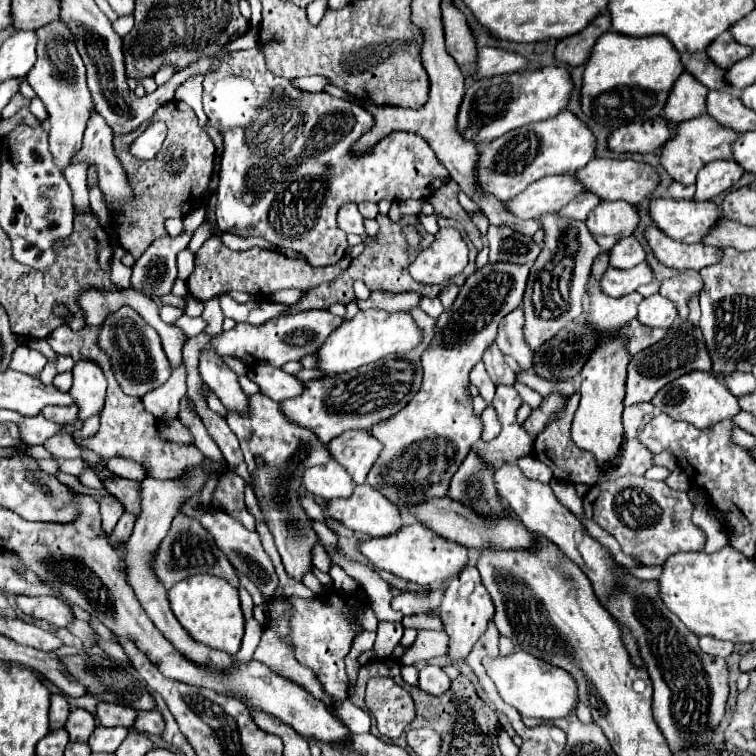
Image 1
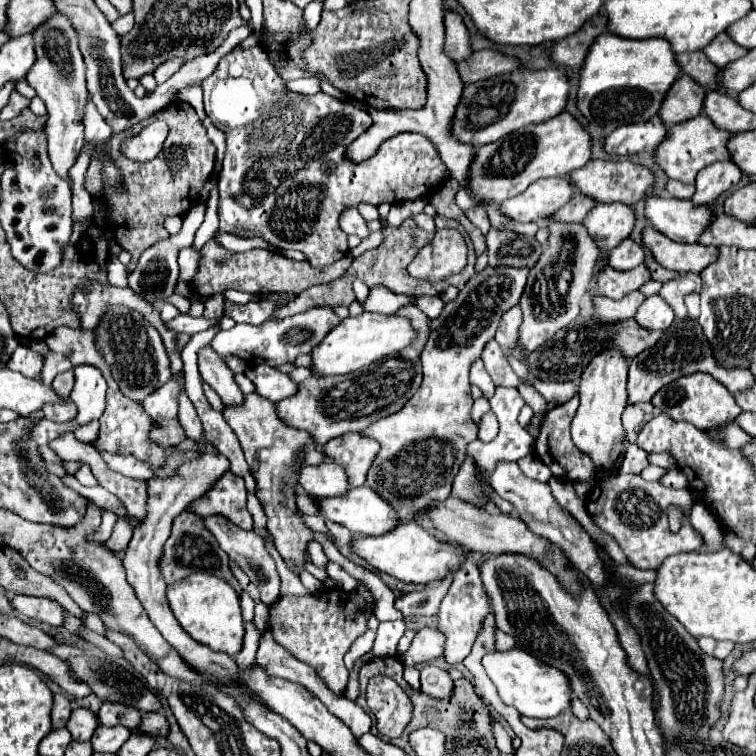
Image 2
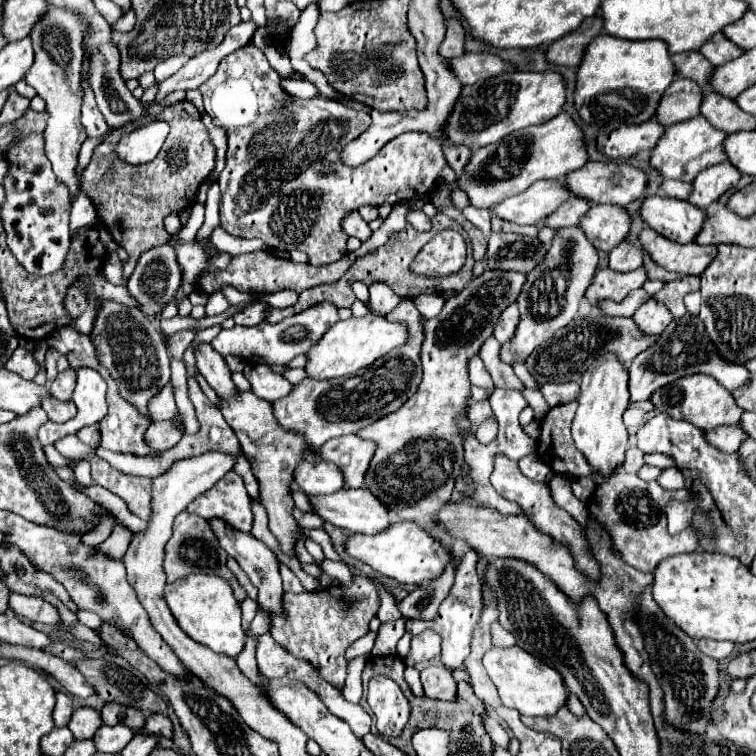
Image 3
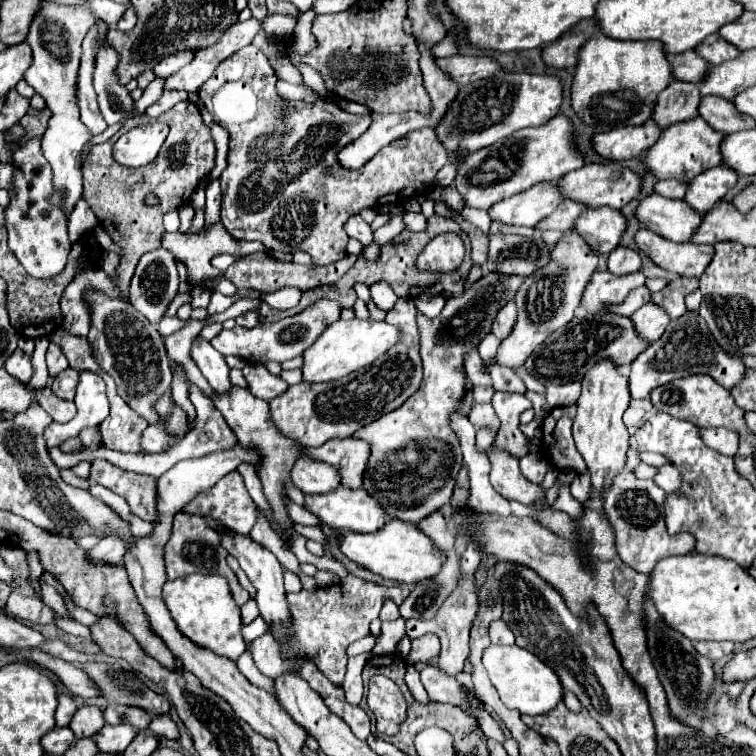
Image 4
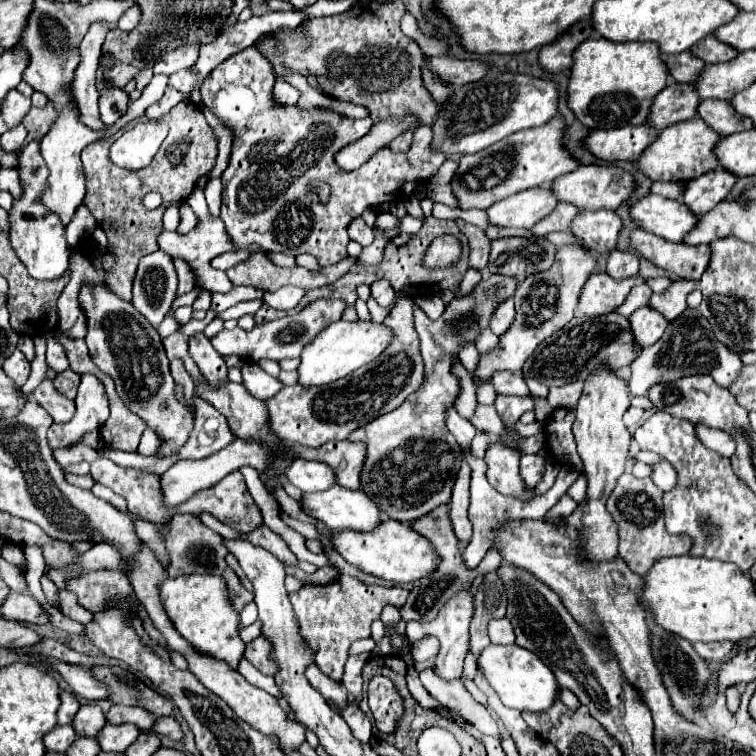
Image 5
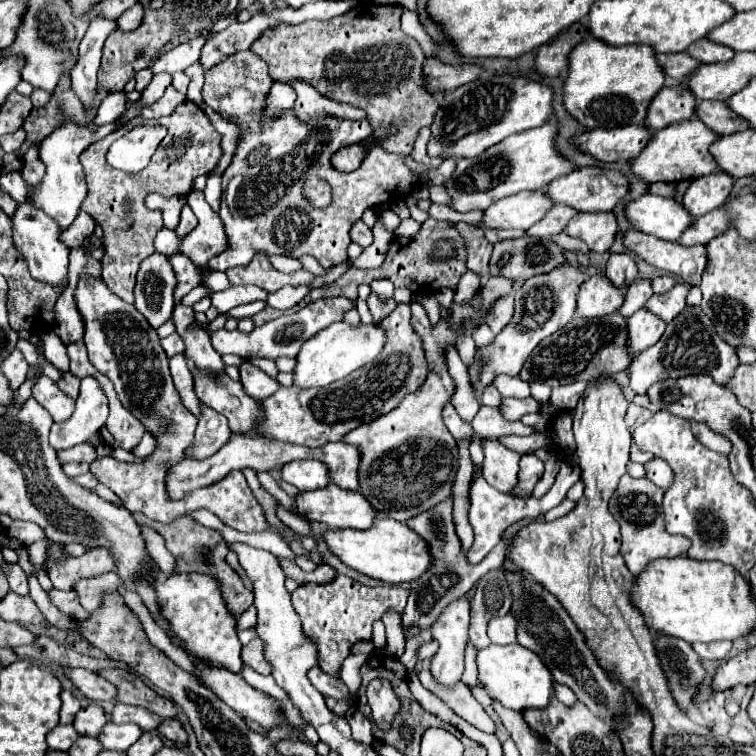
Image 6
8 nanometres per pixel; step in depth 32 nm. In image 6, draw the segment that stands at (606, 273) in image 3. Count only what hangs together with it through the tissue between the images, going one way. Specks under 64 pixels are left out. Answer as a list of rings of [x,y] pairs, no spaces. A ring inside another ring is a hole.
[[[588,276],[580,286],[576,310],[584,318],[600,318],[612,314],[622,306],[628,288],[630,284],[624,284],[624,288],[616,288],[612,280],[606,280],[606,276]]]

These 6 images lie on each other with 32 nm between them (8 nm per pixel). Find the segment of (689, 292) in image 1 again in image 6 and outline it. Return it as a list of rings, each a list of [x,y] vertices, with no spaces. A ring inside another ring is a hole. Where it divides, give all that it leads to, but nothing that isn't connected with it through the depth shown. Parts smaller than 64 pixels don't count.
[[[678,282],[672,290],[668,290],[666,294],[654,294],[644,308],[648,308],[650,312],[658,314],[664,322],[674,320],[686,306],[686,294],[692,288],[692,284],[684,284]]]

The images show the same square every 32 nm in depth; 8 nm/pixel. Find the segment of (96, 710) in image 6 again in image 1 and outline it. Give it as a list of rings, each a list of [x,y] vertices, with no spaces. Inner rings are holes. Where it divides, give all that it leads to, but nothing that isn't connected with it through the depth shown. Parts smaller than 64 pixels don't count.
[[[76,708],[70,712],[68,716],[68,722],[66,722],[66,732],[70,732],[70,740],[72,742],[86,742],[92,734],[92,730],[96,728],[96,720],[90,712],[82,710],[82,708]]]

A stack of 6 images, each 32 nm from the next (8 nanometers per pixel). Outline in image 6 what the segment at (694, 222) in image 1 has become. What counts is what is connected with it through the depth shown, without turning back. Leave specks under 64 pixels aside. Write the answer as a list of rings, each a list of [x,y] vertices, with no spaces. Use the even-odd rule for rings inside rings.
[[[652,192],[632,200],[626,206],[626,216],[636,230],[670,242],[678,242],[682,232],[686,232],[694,222],[680,202],[674,198],[656,196]]]

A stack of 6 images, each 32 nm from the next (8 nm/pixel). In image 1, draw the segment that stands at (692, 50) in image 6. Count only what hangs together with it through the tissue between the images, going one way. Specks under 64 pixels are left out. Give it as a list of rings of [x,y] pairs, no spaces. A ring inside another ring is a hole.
[[[730,32],[720,34],[706,50],[706,54],[710,56],[710,60],[720,66],[720,68],[730,68],[732,64],[736,64],[742,58],[750,56],[750,46],[742,46],[734,40],[734,36]]]

